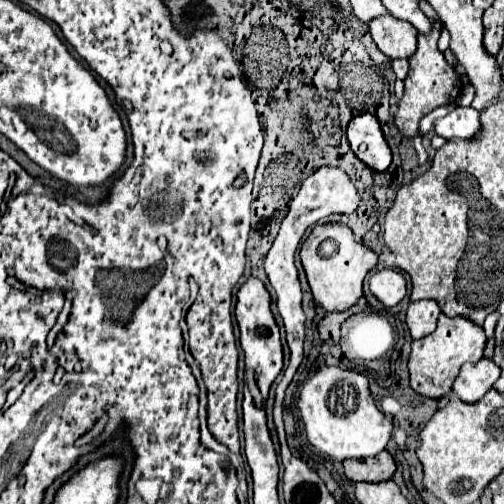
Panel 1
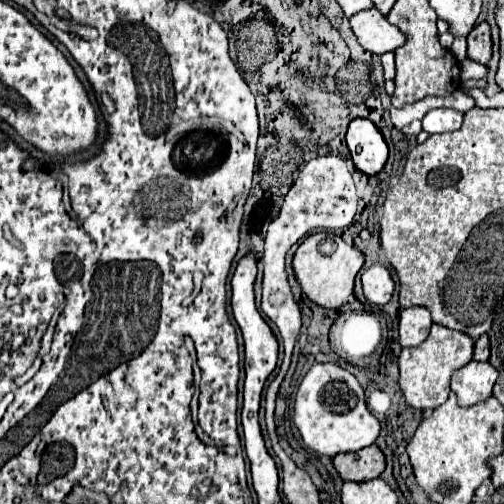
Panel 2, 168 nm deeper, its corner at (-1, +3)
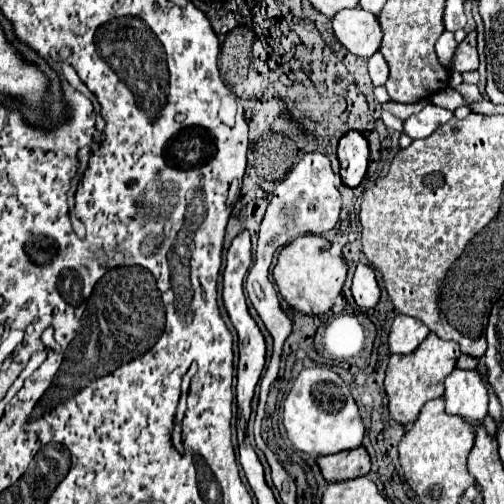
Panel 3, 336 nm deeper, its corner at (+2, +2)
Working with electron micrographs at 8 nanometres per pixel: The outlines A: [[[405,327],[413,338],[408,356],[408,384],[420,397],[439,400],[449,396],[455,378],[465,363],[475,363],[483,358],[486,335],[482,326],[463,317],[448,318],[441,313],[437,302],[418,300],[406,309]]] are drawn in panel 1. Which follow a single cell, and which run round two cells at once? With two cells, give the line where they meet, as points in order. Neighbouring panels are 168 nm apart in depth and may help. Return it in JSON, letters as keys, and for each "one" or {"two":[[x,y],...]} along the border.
{"A":{"two":[[441,313],[438,316],[434,330],[413,341]]}}

